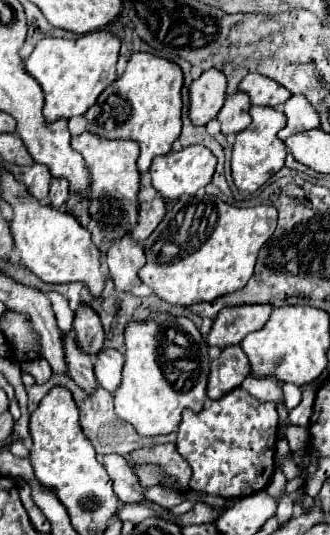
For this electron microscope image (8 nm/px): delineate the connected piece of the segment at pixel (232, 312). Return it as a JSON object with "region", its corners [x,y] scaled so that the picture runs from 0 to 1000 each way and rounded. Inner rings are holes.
{"region":[[[733,568],[679,576],[661,583],[624,639],[667,650],[727,643],[758,621],[776,621],[776,613],[794,613],[812,602],[824,576],[824,568]]]}

